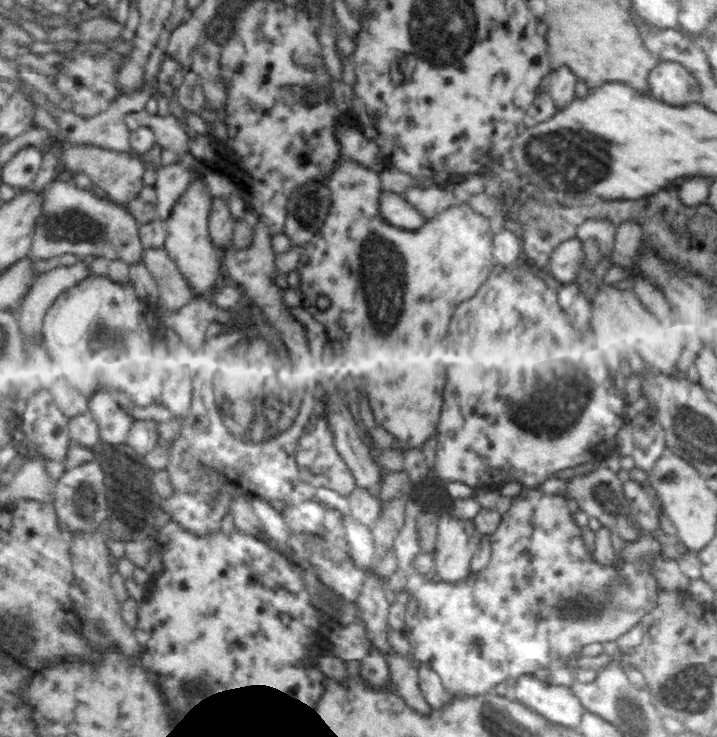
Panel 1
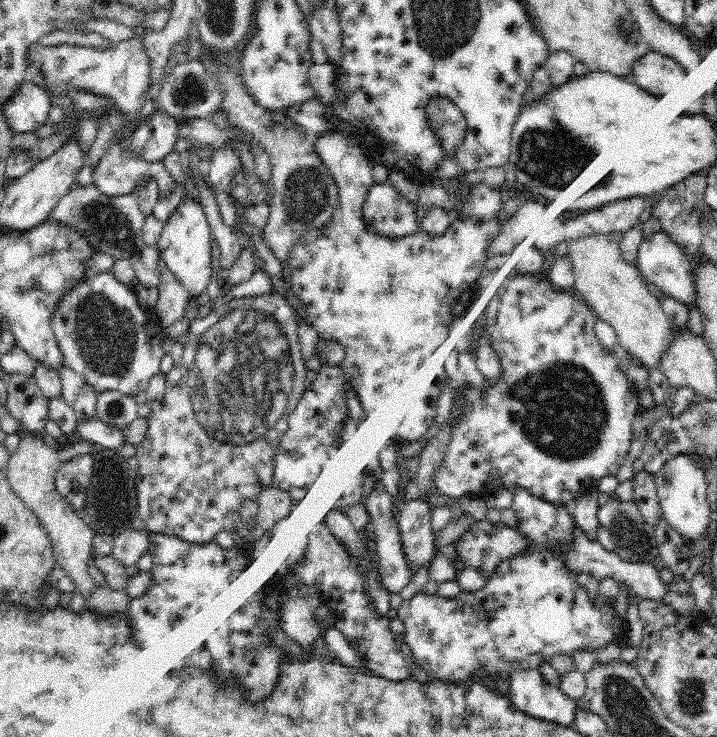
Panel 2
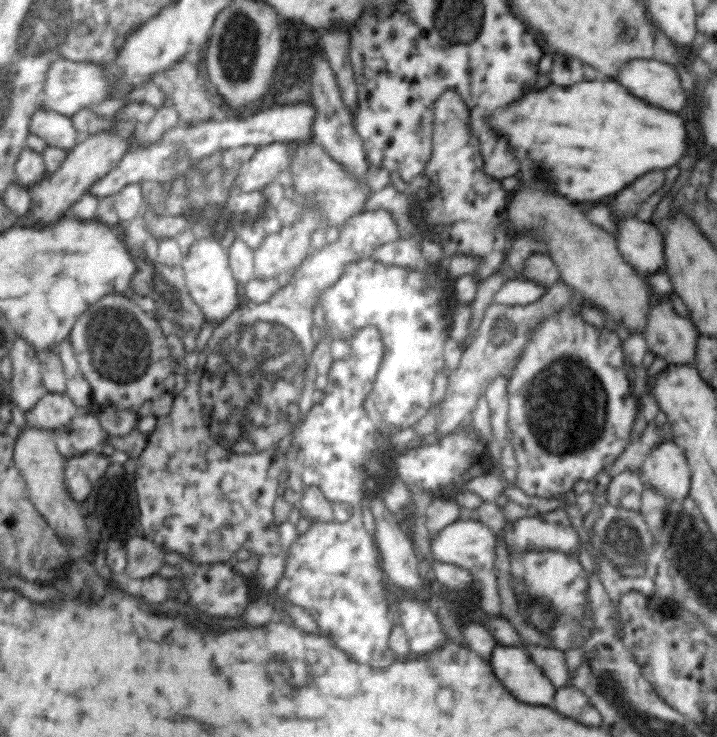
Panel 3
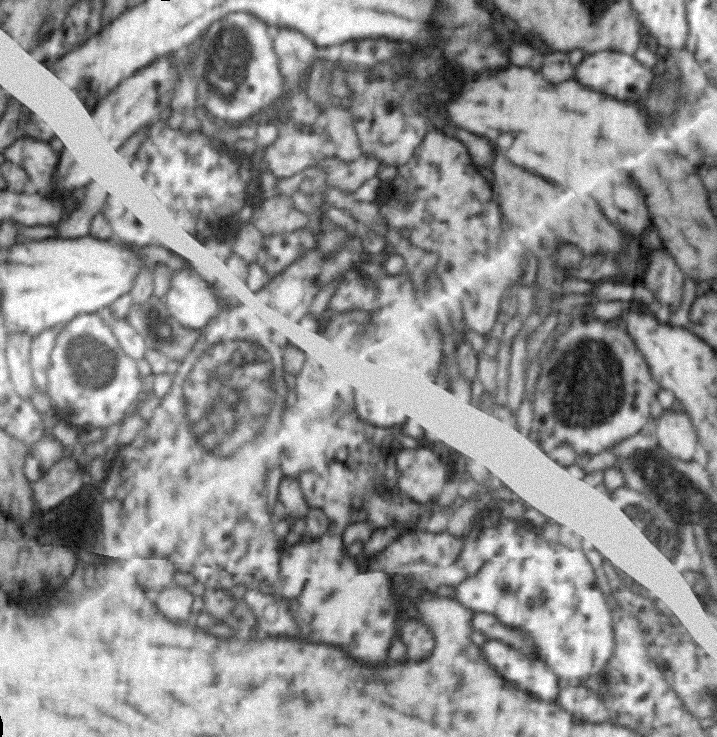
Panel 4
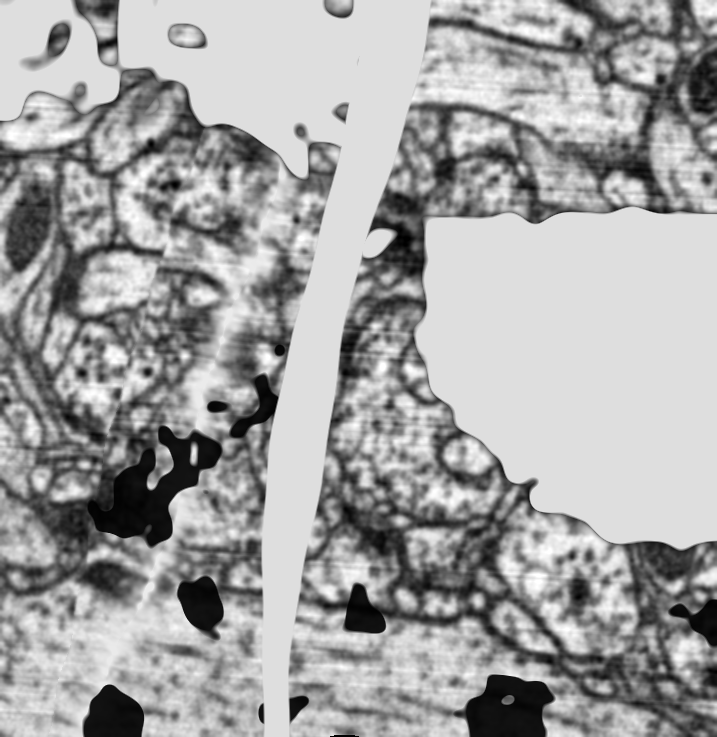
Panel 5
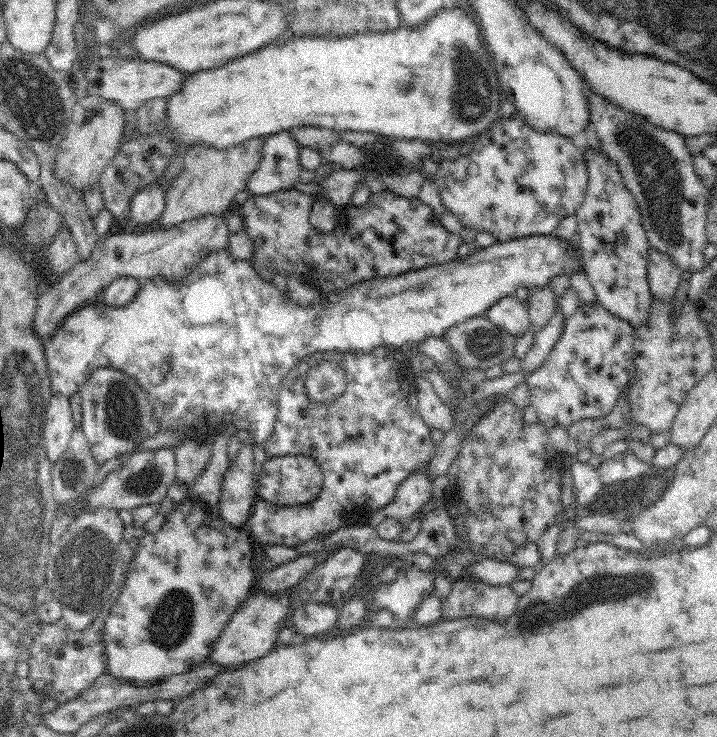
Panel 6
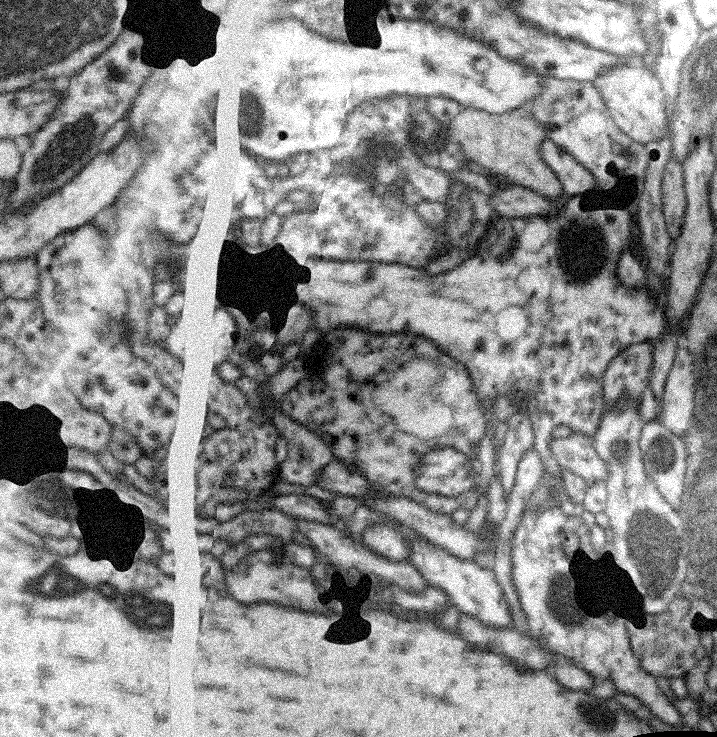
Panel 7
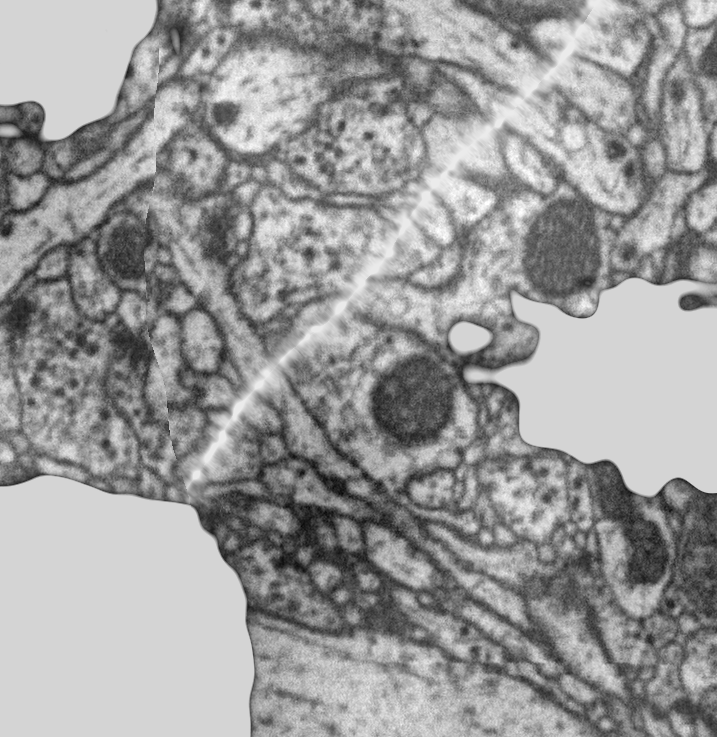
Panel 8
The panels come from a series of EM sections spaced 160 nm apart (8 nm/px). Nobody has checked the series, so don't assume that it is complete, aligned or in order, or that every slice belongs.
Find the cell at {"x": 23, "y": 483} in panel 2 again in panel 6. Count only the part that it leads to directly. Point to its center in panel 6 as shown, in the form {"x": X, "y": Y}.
{"x": 702, "y": 406}

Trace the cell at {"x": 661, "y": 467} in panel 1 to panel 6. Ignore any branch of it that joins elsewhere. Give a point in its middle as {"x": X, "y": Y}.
{"x": 57, "y": 426}

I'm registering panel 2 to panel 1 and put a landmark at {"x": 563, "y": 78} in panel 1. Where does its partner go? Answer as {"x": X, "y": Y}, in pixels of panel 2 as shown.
{"x": 564, "y": 69}

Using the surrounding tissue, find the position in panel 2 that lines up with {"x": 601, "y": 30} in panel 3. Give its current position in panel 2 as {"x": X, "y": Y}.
{"x": 593, "y": 23}

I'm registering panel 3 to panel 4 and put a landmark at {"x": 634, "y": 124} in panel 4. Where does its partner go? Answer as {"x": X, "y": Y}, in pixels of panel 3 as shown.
{"x": 647, "y": 130}

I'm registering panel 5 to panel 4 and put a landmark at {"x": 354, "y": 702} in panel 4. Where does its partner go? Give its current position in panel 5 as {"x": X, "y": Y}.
{"x": 375, "y": 662}

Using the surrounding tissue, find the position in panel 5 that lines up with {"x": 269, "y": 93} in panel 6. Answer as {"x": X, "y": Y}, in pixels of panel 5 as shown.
{"x": 490, "y": 74}

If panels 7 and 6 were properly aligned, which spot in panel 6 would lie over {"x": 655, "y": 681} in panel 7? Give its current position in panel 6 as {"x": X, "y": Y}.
{"x": 84, "y": 703}

